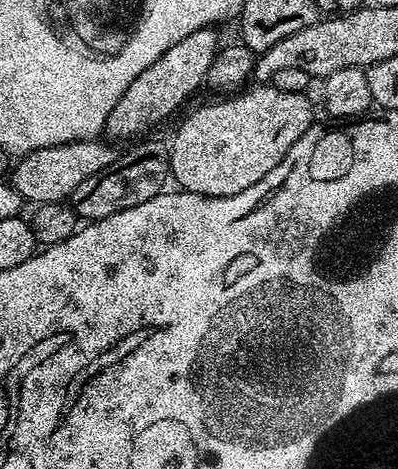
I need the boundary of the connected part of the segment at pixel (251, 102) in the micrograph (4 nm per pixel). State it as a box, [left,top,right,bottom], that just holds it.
[169,86,315,198]

